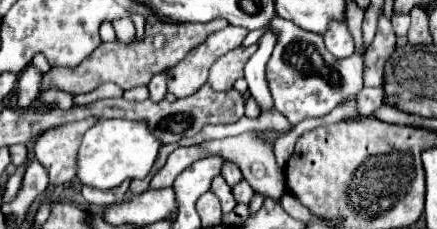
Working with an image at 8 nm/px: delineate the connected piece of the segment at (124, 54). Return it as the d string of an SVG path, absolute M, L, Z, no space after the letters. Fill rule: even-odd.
M148 18L144 42L134 40L130 46L120 46L118 42L100 44L94 50L94 54L90 54L80 64L80 68L76 68L76 70L56 70L56 68L52 68L50 72L46 72L42 76L42 82L40 82L40 92L46 92L50 88L58 88L58 90L64 90L64 92L76 96L76 94L90 92L104 82L114 82L122 90L130 90L130 88L136 88L136 86L148 86L148 82L154 74L176 66L180 62L180 58L184 58L184 54L188 54L196 46L204 44L208 36L210 34L196 34L194 22L162 24L162 22L158 22L158 18Z

